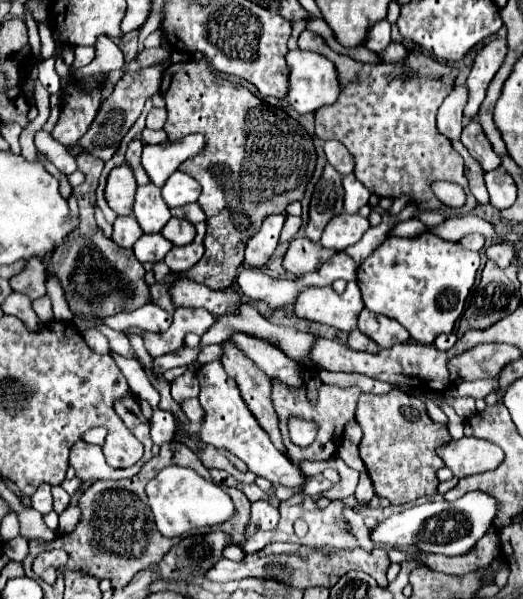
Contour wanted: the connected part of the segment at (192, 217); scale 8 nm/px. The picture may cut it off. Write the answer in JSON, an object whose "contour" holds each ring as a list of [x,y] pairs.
{"contour":[[[197,203],[171,209],[171,215],[173,215],[173,217],[179,217],[179,219],[187,219],[187,221],[191,221],[193,225],[199,223],[199,221],[205,221],[205,215],[203,215],[203,211],[201,211],[201,207],[199,207]]]}

